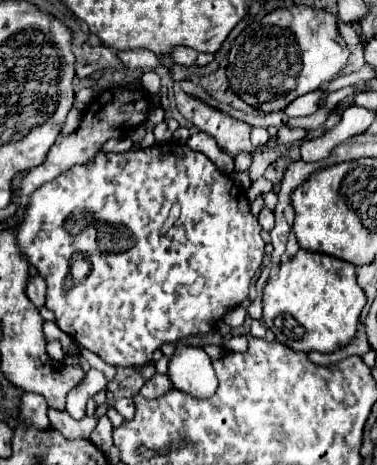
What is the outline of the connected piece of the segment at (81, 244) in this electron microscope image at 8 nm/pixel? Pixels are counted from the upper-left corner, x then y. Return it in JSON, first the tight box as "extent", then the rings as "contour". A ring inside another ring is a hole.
{"extent":[16,142,264,366],"contour":[[[162,142],[162,146],[154,144],[144,150],[130,150],[130,152],[120,152],[120,154],[98,152],[98,156],[90,164],[74,166],[68,172],[60,174],[56,180],[38,188],[32,194],[26,216],[16,230],[18,230],[20,250],[28,256],[30,264],[46,278],[46,284],[48,284],[46,306],[56,314],[58,328],[70,334],[82,348],[88,348],[90,352],[98,354],[106,364],[112,364],[112,366],[146,364],[152,360],[152,354],[160,348],[160,344],[178,342],[180,338],[186,338],[192,334],[206,334],[214,330],[226,312],[240,306],[240,302],[248,298],[252,276],[258,270],[262,256],[264,256],[264,240],[260,238],[262,228],[250,212],[244,188],[240,188],[240,194],[236,196],[232,178],[228,174],[222,174],[212,164],[210,158],[206,158],[202,152],[194,152],[188,146],[180,146],[174,142]],[[78,210],[80,210],[80,232],[74,234],[72,222],[76,220]],[[78,258],[82,258],[82,276],[80,276],[80,270],[74,268]]]}

